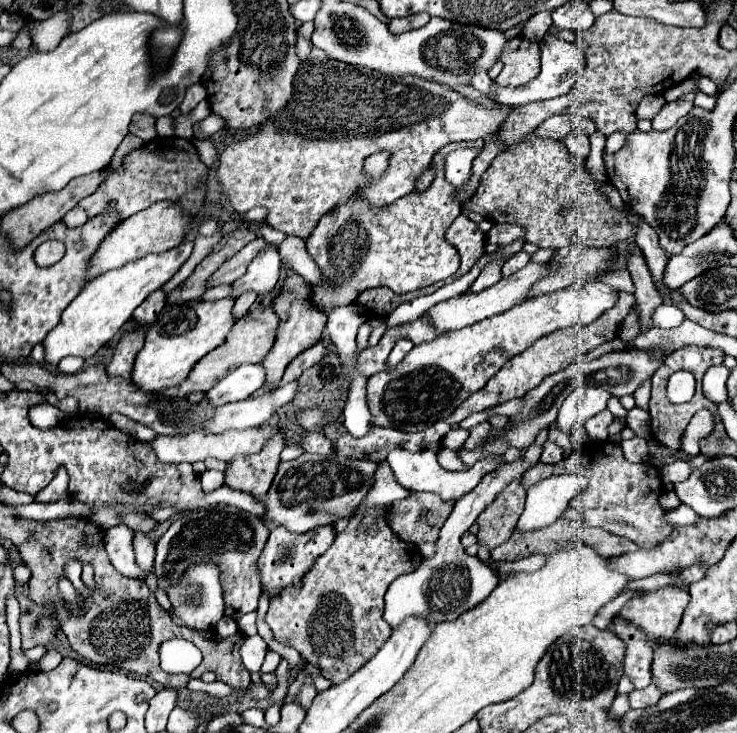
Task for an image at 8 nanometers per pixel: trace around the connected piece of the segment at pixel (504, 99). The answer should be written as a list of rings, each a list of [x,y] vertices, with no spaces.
[[[543,38],[541,40],[541,72],[537,78],[533,78],[529,84],[521,86],[521,88],[501,88],[501,86],[493,86],[495,92],[495,102],[497,104],[511,104],[511,106],[523,106],[523,104],[531,104],[531,102],[539,102],[539,100],[551,100],[557,96],[567,94],[573,88],[573,82],[577,82],[579,74],[585,68],[585,54],[583,50],[573,44],[573,42],[565,42],[559,38]]]

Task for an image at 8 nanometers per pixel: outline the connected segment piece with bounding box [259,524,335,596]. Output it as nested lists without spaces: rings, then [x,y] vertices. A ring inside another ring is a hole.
[[[327,524],[315,530],[309,530],[305,534],[297,534],[297,532],[289,532],[281,526],[277,526],[269,540],[267,546],[259,558],[259,570],[261,570],[261,584],[263,590],[269,592],[269,596],[277,594],[279,590],[283,590],[285,586],[301,586],[301,578],[305,574],[305,570],[309,570],[309,566],[315,562],[315,558],[319,554],[323,554],[331,542],[335,540],[335,526]]]

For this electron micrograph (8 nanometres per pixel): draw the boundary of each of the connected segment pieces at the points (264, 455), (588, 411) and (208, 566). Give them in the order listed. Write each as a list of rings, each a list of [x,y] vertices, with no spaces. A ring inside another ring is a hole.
[[[275,434],[273,442],[269,442],[269,446],[265,446],[259,454],[235,458],[225,470],[225,486],[243,490],[255,500],[263,500],[275,478],[281,450],[281,434]]]
[[[587,386],[587,388],[577,388],[567,396],[563,406],[559,408],[557,416],[557,430],[571,434],[573,424],[585,424],[589,418],[595,414],[603,412],[607,408],[611,394],[605,388],[599,386]]]
[[[213,562],[193,564],[185,574],[181,574],[179,582],[169,586],[167,594],[169,594],[169,602],[171,602],[171,618],[181,620],[187,628],[193,628],[193,630],[213,628],[225,614],[221,568]]]

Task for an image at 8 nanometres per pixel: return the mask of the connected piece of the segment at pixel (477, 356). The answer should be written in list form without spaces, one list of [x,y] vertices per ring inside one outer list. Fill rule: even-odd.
[[[605,282],[573,284],[569,288],[529,298],[497,318],[475,322],[461,330],[441,334],[433,342],[413,346],[413,350],[393,368],[367,380],[367,404],[375,426],[403,432],[421,432],[433,422],[451,416],[473,392],[493,378],[507,358],[521,354],[535,340],[559,328],[591,324],[619,300],[619,290]]]

